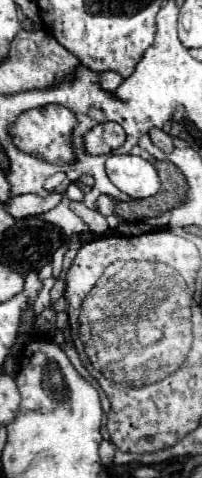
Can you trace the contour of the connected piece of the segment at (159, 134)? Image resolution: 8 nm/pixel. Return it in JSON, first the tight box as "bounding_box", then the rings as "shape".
{"bounding_box":[149,129,173,153],"shape":[[[151,129],[149,137],[151,137],[153,145],[159,147],[163,153],[171,153],[173,151],[173,139],[163,129]]]}

